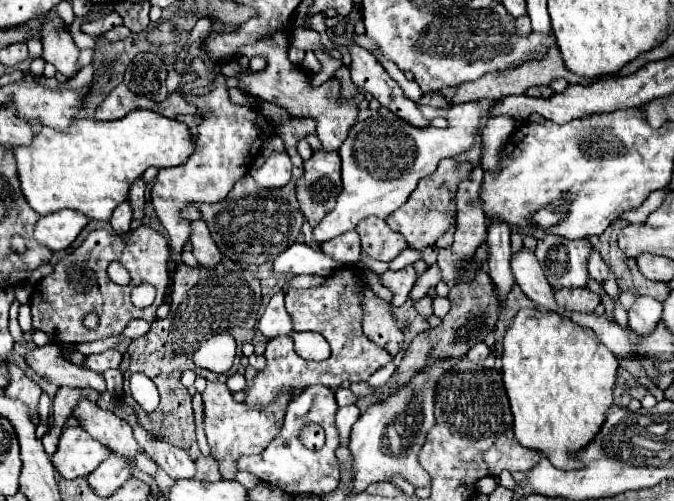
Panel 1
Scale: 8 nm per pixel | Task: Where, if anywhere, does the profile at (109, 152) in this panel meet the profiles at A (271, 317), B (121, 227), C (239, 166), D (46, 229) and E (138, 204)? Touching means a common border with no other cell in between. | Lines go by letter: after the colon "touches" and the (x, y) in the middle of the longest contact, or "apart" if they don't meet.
A: apart
B: touches (117, 207)
C: touches (186, 162)
D: touches (70, 208)
E: touches (131, 187)

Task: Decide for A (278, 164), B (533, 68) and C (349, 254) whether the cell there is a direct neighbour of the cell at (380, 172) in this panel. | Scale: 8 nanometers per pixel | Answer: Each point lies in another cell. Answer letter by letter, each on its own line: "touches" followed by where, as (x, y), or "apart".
A: apart
B: touches (472, 100)
C: touches (337, 235)

